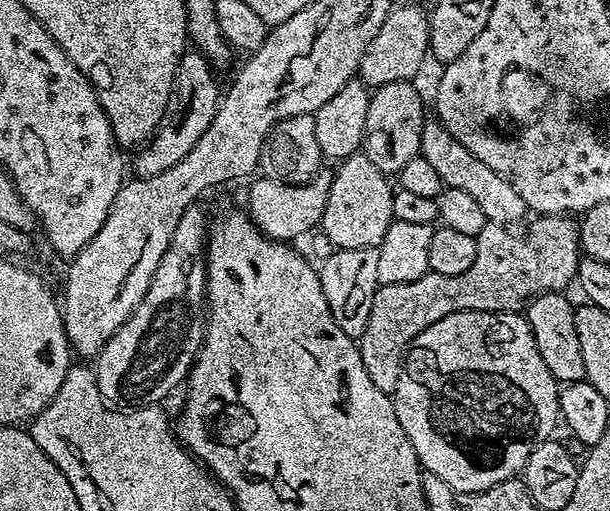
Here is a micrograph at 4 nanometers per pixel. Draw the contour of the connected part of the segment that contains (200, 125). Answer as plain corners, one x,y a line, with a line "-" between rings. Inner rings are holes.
195,49
185,50
184,54
180,57
178,67
182,75
184,71
184,83
192,90
192,100
189,101
188,108
185,109
184,116
180,119
180,128
177,129
176,135
168,136
157,134
154,142
148,145
153,145
153,147
145,146
139,152
141,155
136,159
135,171
135,174
139,178
154,177
158,173
170,169
170,165
178,165
178,161
182,161
184,154
196,144
198,137
202,137
202,133
206,133
210,121
214,121
216,104
220,102
221,92
219,90
216,91
215,81
208,76
210,67
204,56

